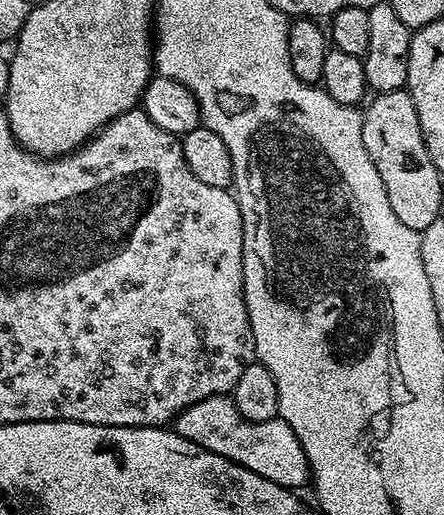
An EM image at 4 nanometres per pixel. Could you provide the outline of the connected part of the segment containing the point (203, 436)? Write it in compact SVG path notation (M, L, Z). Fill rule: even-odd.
M212 395L186 411L182 411L175 420L177 434L195 441L195 445L203 445L211 453L219 453L247 469L251 473L259 473L259 477L267 477L267 481L275 481L275 485L290 489L301 489L310 482L309 462L303 453L303 445L299 437L280 417L267 421L247 421L239 413L229 395Z

